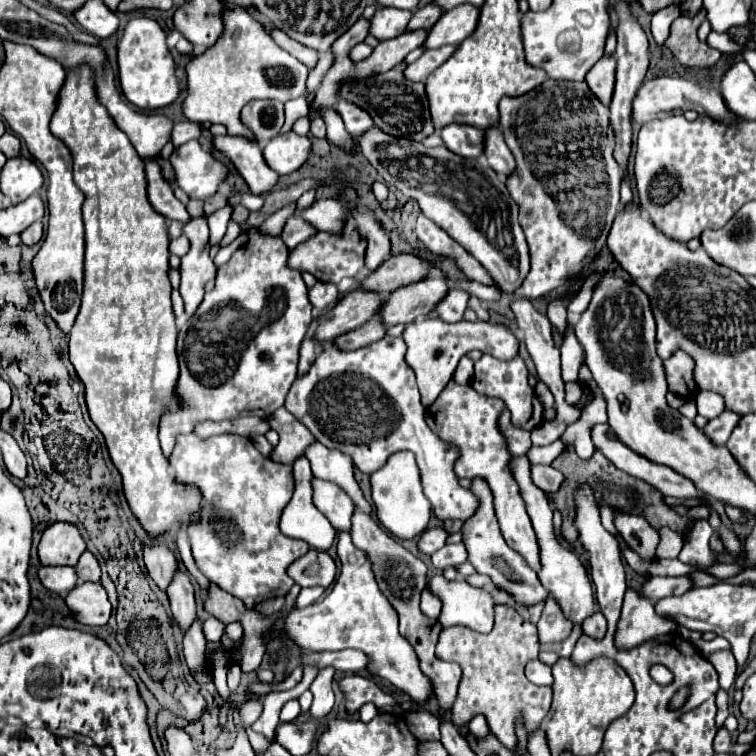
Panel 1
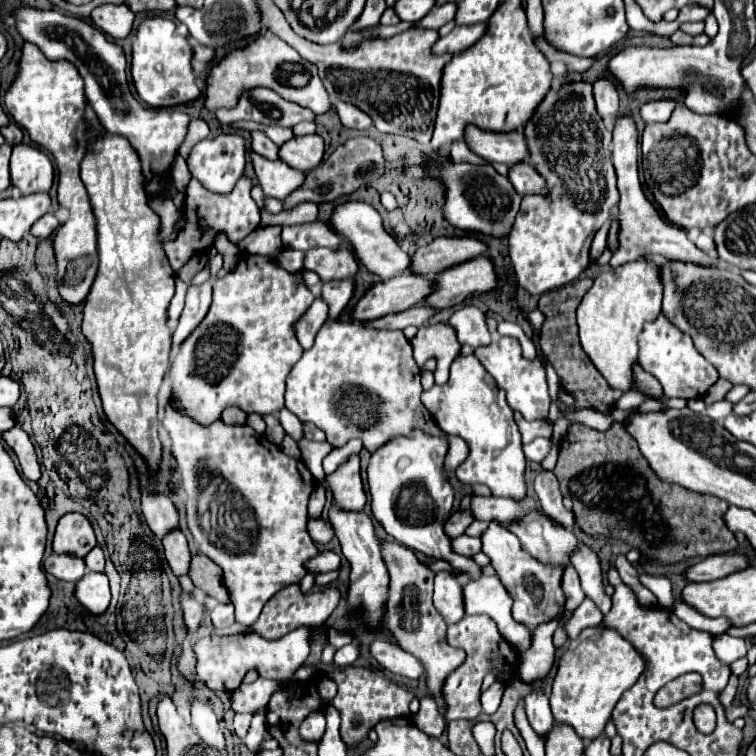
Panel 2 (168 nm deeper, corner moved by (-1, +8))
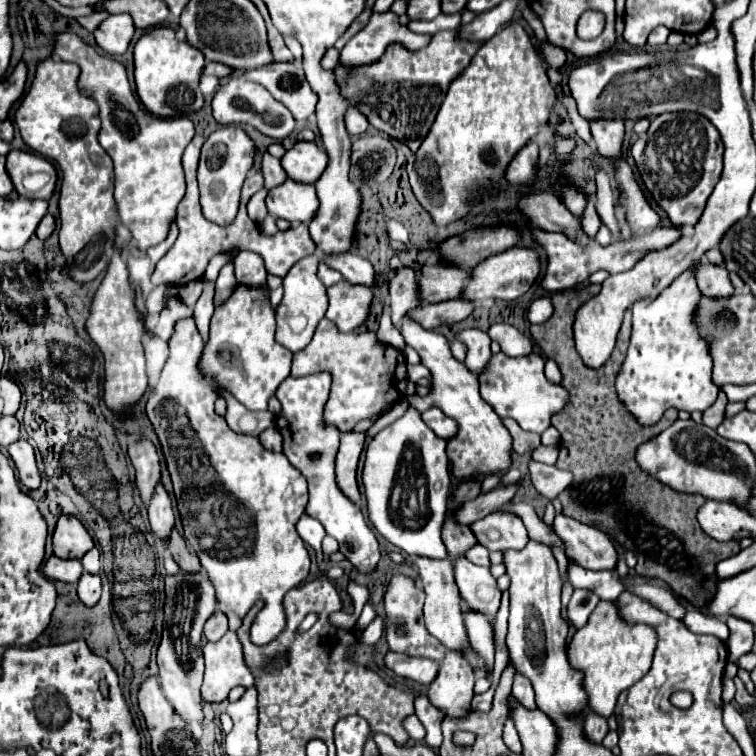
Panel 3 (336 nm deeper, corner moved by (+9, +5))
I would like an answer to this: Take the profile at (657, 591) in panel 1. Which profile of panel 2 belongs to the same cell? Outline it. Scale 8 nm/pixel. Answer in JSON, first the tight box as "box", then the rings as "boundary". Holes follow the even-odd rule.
{"box":[686,552,750,582],"boundary":[[[740,552],[722,554],[722,556],[710,556],[706,560],[700,560],[698,564],[690,566],[686,572],[686,578],[690,582],[706,582],[706,580],[718,580],[724,576],[730,576],[738,570],[744,570],[748,566],[750,558]]]}

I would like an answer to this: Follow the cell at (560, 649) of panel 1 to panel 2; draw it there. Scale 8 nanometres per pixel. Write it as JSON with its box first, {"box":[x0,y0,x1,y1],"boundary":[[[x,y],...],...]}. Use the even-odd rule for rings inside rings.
{"box":[566,598,602,640],"boundary":[[[584,598],[584,602],[574,610],[570,622],[566,624],[566,632],[568,632],[568,638],[574,640],[584,628],[590,628],[590,626],[598,626],[602,622],[602,612],[598,610],[598,606],[594,606],[594,602],[590,598]]]}

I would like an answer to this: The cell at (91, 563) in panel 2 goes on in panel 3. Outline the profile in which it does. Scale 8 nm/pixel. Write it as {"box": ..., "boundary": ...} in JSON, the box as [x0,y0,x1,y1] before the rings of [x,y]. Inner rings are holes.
{"box":[82,549,98,573],"boundary":[[[90,549],[84,557],[82,557],[82,567],[88,571],[88,573],[98,573],[98,549]]]}

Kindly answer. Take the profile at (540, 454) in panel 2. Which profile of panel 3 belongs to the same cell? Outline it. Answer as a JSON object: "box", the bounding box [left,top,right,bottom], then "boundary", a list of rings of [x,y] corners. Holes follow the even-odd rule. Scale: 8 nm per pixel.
{"box":[528,459,572,499],"boundary":[[[534,459],[528,461],[528,469],[530,469],[532,485],[534,485],[536,491],[542,493],[546,499],[554,499],[560,491],[564,491],[564,489],[572,483],[572,475],[568,475],[568,473],[556,469],[556,467],[538,463],[538,461],[534,461]]]}

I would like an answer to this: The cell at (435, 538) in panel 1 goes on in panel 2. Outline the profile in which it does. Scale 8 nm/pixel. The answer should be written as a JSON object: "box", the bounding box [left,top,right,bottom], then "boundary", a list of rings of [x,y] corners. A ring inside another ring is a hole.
{"box":[444,510,474,538],"boundary":[[[462,510],[462,512],[454,512],[450,516],[450,520],[444,524],[444,530],[450,538],[458,538],[466,532],[466,528],[470,526],[470,522],[474,522],[474,516],[470,514],[470,510]]]}

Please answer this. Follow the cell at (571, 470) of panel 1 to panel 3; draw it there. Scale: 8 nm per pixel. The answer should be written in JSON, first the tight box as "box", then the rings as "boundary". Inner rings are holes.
{"box":[530,285,740,613],"boundary":[[[586,285],[582,289],[554,293],[550,297],[554,307],[552,317],[542,325],[530,327],[532,341],[540,347],[540,353],[546,359],[562,361],[562,387],[570,393],[568,405],[560,411],[560,417],[552,417],[552,425],[560,431],[560,457],[556,467],[574,475],[572,485],[558,495],[562,513],[580,523],[602,529],[610,539],[636,555],[640,563],[638,575],[662,579],[676,595],[688,599],[704,613],[704,601],[712,597],[712,589],[716,589],[718,581],[714,573],[716,561],[738,553],[740,545],[738,541],[714,541],[700,529],[696,513],[704,505],[704,497],[676,493],[666,485],[660,485],[656,479],[644,475],[634,461],[634,449],[640,441],[652,439],[660,429],[672,425],[672,421],[678,419],[678,411],[668,409],[660,423],[644,427],[618,399],[614,383],[630,341],[630,311],[624,315],[620,337],[612,353],[614,357],[600,369],[588,369],[580,361],[572,341],[572,317],[580,303],[594,297],[598,291],[600,285]]]}

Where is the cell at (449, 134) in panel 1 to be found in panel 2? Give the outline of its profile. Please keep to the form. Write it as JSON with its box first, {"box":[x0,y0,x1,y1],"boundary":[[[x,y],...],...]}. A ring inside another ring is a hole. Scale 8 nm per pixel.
{"box":[466,126,528,166],"boundary":[[[470,126],[466,130],[466,144],[472,152],[488,162],[502,162],[514,166],[518,162],[528,162],[528,146],[522,132],[486,132]]]}

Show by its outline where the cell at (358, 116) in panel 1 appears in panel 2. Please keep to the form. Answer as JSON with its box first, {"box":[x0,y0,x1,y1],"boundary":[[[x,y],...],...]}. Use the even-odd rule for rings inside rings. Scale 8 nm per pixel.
{"box":[336,102,372,130],"boundary":[[[338,102],[336,104],[336,110],[340,114],[340,120],[346,128],[354,128],[354,130],[366,130],[372,126],[370,122],[370,116],[364,114],[362,110],[358,110],[356,106],[350,106],[346,102]]]}

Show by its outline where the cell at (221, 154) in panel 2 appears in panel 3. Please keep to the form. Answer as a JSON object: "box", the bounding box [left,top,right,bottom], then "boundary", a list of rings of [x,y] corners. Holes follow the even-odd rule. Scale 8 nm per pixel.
{"box":[196,127,254,225],"boundary":[[[222,127],[206,139],[206,143],[202,145],[198,173],[196,173],[200,185],[200,205],[206,219],[218,225],[232,223],[232,217],[236,215],[238,201],[240,201],[240,187],[246,179],[246,173],[252,167],[252,161],[254,161],[254,143],[240,127]],[[220,143],[226,145],[226,155],[212,157],[212,149]]]}

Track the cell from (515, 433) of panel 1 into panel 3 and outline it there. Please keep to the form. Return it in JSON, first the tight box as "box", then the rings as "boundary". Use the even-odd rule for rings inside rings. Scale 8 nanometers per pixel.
{"box":[504,419,540,453],"boundary":[[[504,419],[504,425],[506,425],[506,429],[510,431],[510,435],[514,439],[512,445],[514,445],[516,453],[526,453],[526,451],[532,451],[534,447],[540,445],[540,437],[532,435],[532,433],[526,433],[524,429],[520,429],[520,425],[516,425],[516,421]]]}

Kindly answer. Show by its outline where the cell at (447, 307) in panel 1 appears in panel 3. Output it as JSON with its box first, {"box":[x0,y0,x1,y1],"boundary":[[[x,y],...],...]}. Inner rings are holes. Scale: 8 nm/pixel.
{"box":[454,329,492,373],"boundary":[[[464,329],[454,335],[456,341],[466,345],[466,367],[472,373],[480,373],[484,365],[488,365],[492,351],[490,351],[490,337],[480,329]]]}

